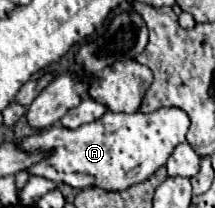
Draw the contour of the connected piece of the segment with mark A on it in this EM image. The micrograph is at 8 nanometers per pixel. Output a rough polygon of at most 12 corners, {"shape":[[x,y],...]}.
{"shape":[[180,108],[52,126],[28,174],[126,190],[186,140]]}

